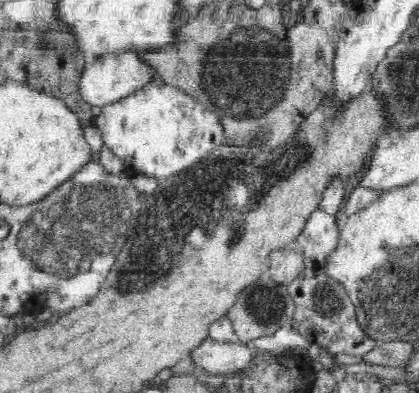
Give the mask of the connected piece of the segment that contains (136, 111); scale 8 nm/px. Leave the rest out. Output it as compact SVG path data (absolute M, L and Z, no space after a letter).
M150 82L144 88L140 88L135 94L102 107L102 112L96 118L92 118L94 128L100 132L103 146L111 150L125 166L131 166L136 174L146 174L150 178L170 178L183 173L191 166L198 165L205 156L216 152L225 140L225 126L216 113L193 97L182 93L178 87L172 85L158 85Z

